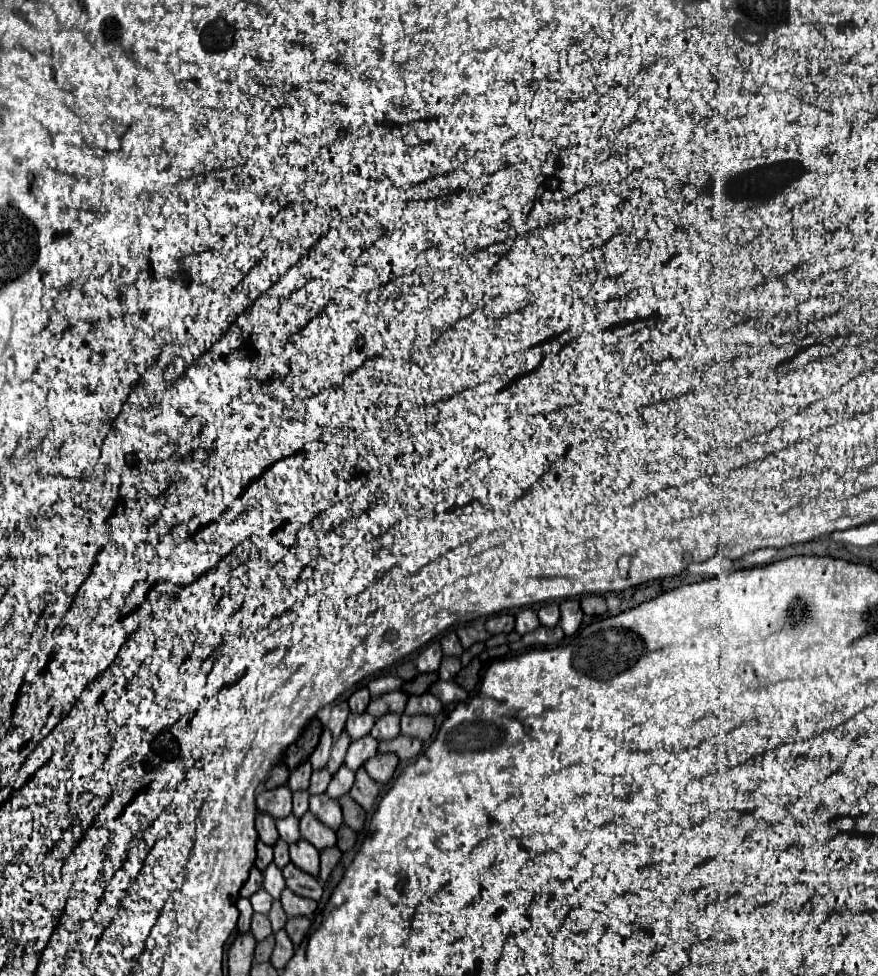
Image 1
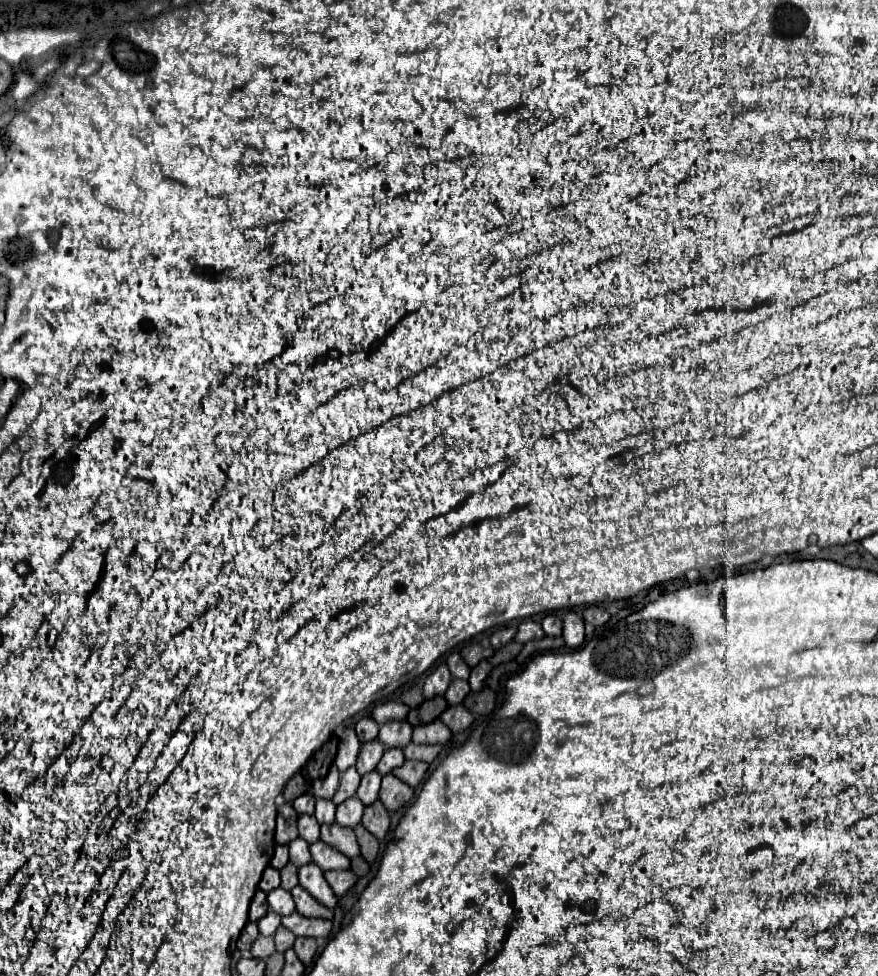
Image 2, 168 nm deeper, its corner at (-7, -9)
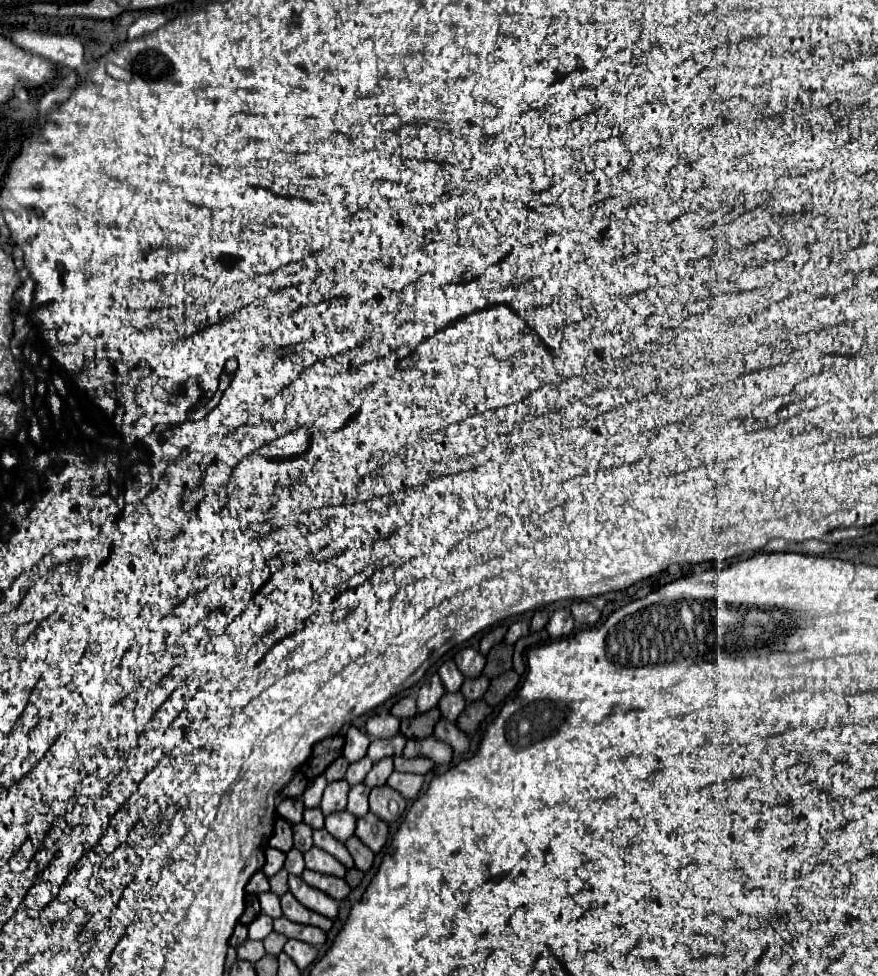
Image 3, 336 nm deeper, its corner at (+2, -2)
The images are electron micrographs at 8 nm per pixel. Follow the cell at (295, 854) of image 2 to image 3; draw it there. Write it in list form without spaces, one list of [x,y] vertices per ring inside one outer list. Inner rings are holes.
[[[292,849],[286,853],[286,863],[284,863],[284,869],[290,873],[290,875],[302,875],[304,871],[304,859],[302,859],[302,853]]]

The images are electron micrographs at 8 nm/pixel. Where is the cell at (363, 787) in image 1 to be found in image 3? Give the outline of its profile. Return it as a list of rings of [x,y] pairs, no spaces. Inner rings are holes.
[[[368,813],[356,821],[356,837],[370,847],[372,853],[380,853],[388,839],[388,825],[382,819],[376,819],[376,815]]]

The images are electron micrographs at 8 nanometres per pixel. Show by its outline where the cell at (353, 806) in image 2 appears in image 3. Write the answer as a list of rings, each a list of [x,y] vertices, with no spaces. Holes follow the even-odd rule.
[[[348,811],[332,813],[326,817],[326,831],[342,843],[354,835],[354,829],[356,829],[356,819],[354,815],[348,815]]]

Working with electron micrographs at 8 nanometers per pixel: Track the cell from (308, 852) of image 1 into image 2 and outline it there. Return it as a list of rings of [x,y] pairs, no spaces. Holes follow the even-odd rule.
[[[307,864],[299,868],[299,884],[319,902],[323,902],[327,908],[333,908],[337,904],[337,896],[333,894],[331,886],[323,878],[323,870],[317,864]]]

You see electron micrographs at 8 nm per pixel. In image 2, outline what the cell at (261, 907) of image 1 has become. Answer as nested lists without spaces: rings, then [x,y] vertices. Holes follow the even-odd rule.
[[[269,910],[257,924],[259,924],[259,932],[261,932],[261,934],[265,934],[265,936],[273,936],[275,930],[277,930],[277,926],[281,924],[281,914]]]

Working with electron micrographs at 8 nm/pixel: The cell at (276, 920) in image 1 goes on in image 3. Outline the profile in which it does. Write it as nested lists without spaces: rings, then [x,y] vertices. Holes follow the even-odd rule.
[[[268,935],[268,939],[264,939],[264,947],[266,947],[266,953],[268,955],[280,955],[282,953],[282,947],[288,939],[284,939],[284,935]]]

